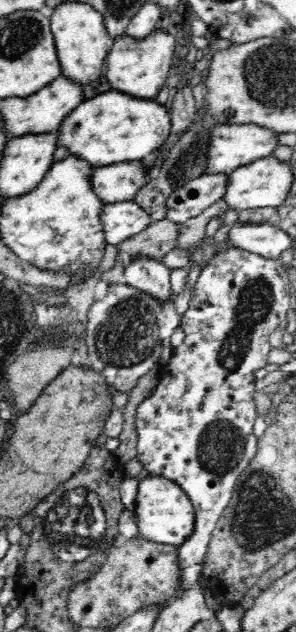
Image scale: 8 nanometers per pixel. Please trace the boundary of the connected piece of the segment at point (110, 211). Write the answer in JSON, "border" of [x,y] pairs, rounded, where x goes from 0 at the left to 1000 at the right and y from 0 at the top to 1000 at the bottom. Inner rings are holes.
{"border":[[[453,316],[361,321],[341,342],[361,386],[385,389],[490,366],[517,350],[510,340]]]}

